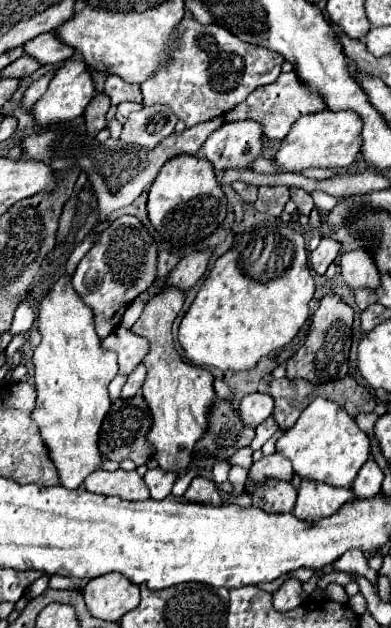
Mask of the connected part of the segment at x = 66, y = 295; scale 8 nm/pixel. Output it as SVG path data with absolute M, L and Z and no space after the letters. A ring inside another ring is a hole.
M60 277L52 285L52 291L48 297L42 301L38 309L38 331L42 333L42 343L34 351L34 379L36 379L36 407L32 411L32 421L40 427L42 441L50 453L52 463L56 465L60 485L66 489L78 489L84 479L96 471L102 469L104 457L100 457L100 449L96 445L100 425L110 409L110 399L108 399L108 385L118 373L118 363L116 363L116 353L102 349L100 339L94 331L94 319L92 319L92 309L82 303L82 299L74 293L70 281L66 277Z

